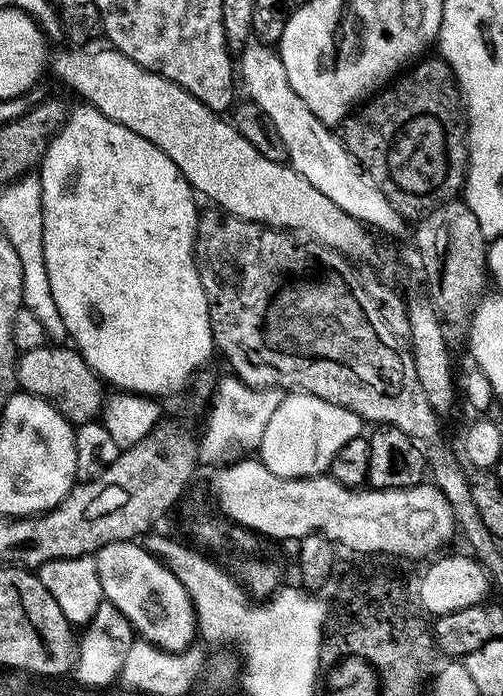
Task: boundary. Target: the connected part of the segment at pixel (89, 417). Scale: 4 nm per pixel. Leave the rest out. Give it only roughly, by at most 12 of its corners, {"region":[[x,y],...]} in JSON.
{"region":[[75,347],[20,352],[16,382],[73,426],[105,385]]}

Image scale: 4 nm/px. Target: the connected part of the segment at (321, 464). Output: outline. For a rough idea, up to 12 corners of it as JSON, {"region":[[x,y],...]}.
{"region":[[289,391],[258,459],[283,479],[325,475],[366,428],[358,414]]}

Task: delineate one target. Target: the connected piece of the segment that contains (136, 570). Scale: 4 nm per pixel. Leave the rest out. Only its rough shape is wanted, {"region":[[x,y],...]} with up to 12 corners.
{"region":[[139,541],[93,560],[105,599],[141,639],[182,652],[191,596]]}

